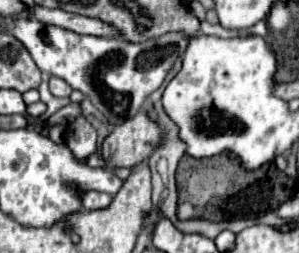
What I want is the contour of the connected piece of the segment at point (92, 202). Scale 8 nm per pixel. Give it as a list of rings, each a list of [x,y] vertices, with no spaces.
[[[88,191],[86,195],[82,195],[82,203],[86,211],[96,211],[96,209],[106,209],[112,203],[112,195],[100,193],[100,191]]]

